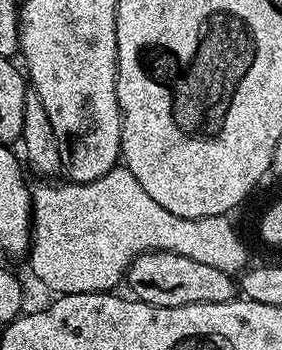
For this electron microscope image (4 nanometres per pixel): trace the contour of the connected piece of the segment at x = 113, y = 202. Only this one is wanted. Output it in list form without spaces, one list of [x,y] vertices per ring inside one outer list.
[[[115,166],[112,170],[108,170],[108,174],[104,174],[96,182],[91,184],[75,184],[73,182],[65,182],[66,184],[54,184],[58,182],[42,182],[39,188],[35,187],[32,192],[32,235],[30,238],[30,250],[28,253],[28,261],[30,260],[30,268],[34,271],[34,276],[46,288],[51,288],[54,294],[67,296],[68,294],[84,294],[85,292],[108,292],[117,289],[117,284],[123,283],[126,270],[130,266],[131,260],[135,260],[141,252],[149,252],[157,250],[159,252],[171,252],[177,256],[184,258],[192,258],[192,262],[201,262],[204,266],[216,266],[216,270],[224,270],[231,274],[238,274],[247,267],[246,261],[246,244],[238,237],[238,232],[234,229],[234,224],[230,221],[229,215],[225,216],[205,216],[204,218],[180,218],[176,214],[172,214],[168,210],[164,210],[164,206],[160,206],[160,202],[155,202],[150,195],[144,191],[144,186],[140,186],[140,182],[136,182],[136,178],[124,166]]]

